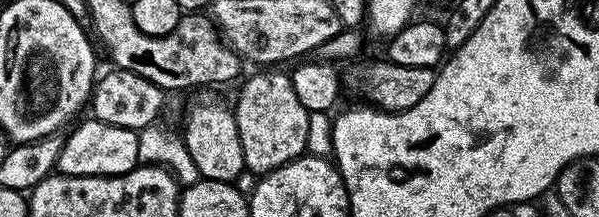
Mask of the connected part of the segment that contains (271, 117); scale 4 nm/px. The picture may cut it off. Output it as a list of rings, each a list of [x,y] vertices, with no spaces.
[[[258,70],[255,76],[246,80],[242,93],[238,96],[238,108],[233,109],[234,117],[240,130],[240,146],[244,150],[246,172],[265,174],[275,172],[280,166],[292,162],[307,151],[306,143],[310,140],[311,113],[304,106],[300,106],[300,98],[296,98],[296,90],[292,86],[289,75],[282,70]]]

